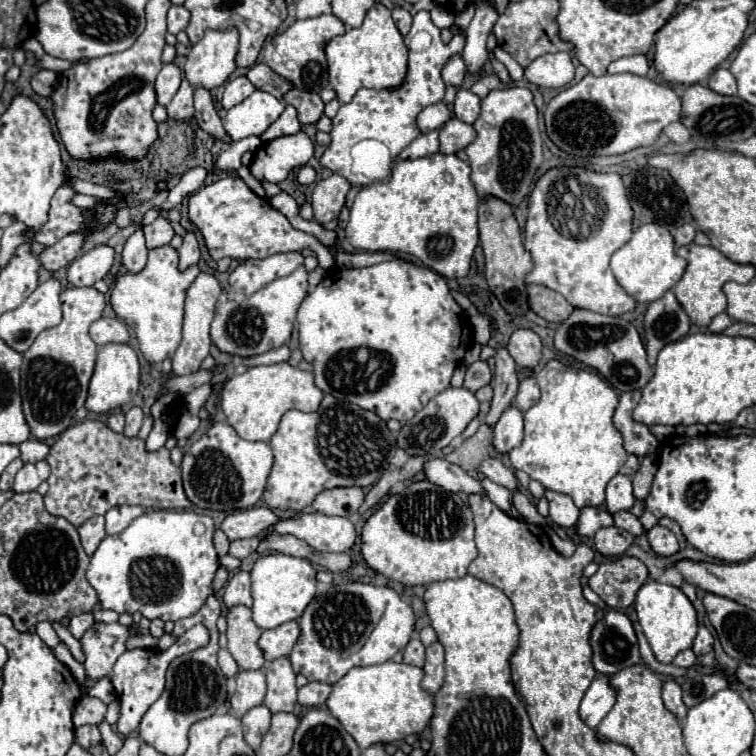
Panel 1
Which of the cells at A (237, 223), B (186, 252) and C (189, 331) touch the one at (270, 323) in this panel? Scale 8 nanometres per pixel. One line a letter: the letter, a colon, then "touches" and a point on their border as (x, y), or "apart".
A: touches (255, 258)
B: apart
C: touches (213, 315)

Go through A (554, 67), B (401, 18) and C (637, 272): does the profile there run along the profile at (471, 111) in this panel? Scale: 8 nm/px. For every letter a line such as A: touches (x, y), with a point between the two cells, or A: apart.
A: apart
B: apart
C: apart

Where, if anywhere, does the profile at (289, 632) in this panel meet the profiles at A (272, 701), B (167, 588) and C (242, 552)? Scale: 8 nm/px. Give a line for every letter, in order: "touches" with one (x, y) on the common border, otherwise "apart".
A: touches (277, 657)
B: apart
C: apart

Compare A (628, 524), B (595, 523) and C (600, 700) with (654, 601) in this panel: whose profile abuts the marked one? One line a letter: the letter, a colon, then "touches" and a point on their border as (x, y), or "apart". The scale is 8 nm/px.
A: apart
B: apart
C: apart

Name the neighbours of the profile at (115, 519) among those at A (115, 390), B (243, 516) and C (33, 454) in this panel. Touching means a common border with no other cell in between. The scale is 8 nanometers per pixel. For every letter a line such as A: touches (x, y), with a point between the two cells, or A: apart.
A: apart
B: apart
C: apart

